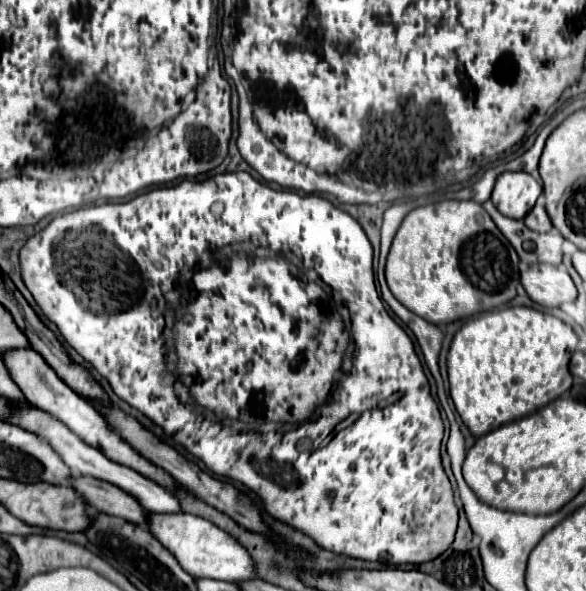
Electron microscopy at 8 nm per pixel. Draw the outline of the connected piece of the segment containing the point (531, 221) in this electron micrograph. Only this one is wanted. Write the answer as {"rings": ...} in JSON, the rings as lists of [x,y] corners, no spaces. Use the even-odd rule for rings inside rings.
{"rings":[[[541,194],[532,210],[527,214],[527,218],[525,218],[525,224],[527,224],[531,230],[537,230],[537,232],[549,232],[549,230],[553,228],[549,216],[544,214],[544,206],[545,197]]]}

